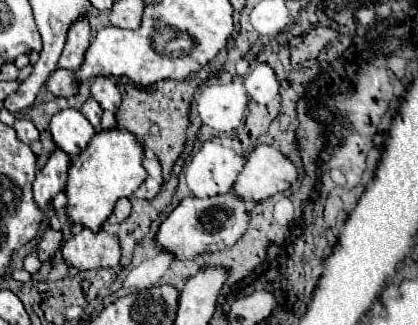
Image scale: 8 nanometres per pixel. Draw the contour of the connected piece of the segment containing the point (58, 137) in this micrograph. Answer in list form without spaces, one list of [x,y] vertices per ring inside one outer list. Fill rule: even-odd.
[[[63,109],[51,117],[51,135],[65,153],[81,153],[95,135],[93,125],[77,109]]]

